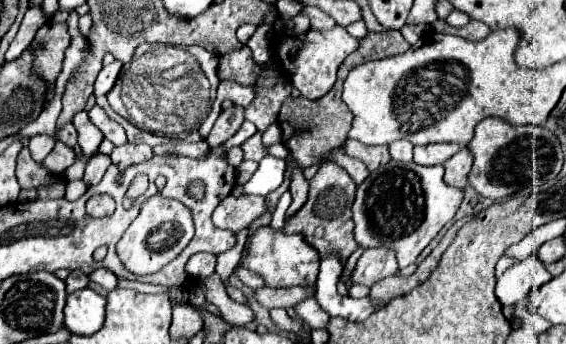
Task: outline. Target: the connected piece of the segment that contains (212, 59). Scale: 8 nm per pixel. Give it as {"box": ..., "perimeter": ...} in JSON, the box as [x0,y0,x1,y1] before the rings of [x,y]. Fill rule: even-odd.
{"box":[187,47,219,101],"perimeter":[[[187,47],[187,51],[199,61],[203,73],[207,75],[209,83],[211,83],[211,101],[215,99],[215,91],[217,91],[217,85],[219,85],[219,77],[217,77],[217,63],[219,63],[219,57],[205,51],[203,47]]]}

